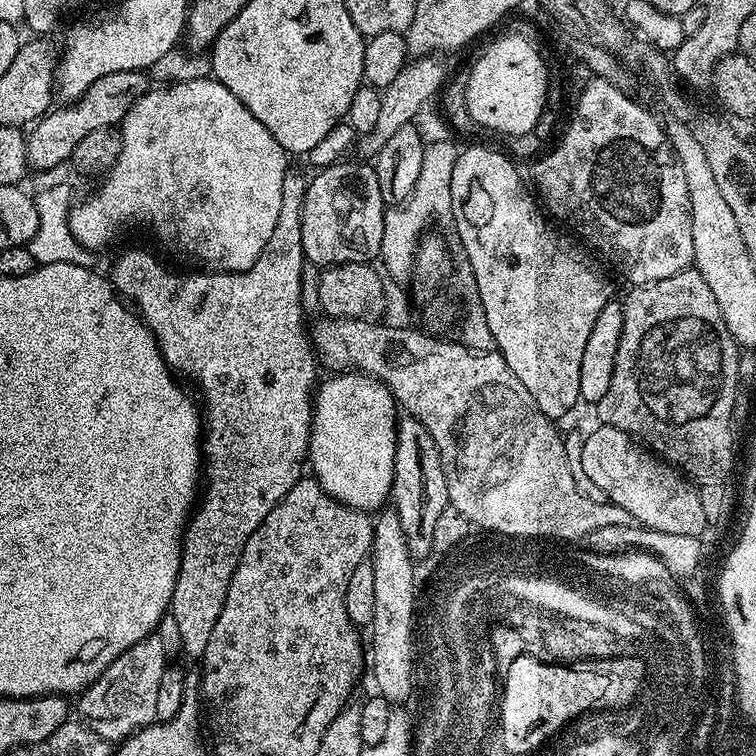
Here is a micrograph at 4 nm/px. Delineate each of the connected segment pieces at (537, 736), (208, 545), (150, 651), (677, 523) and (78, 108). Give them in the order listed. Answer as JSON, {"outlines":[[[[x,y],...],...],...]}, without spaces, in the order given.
{"outlines":[[[[532,654],[521,655],[502,676],[502,689],[506,692],[504,737],[508,748],[527,748],[530,742],[556,736],[565,725],[583,717],[605,699],[597,676],[583,676],[579,670],[564,672],[563,663],[543,664],[535,658]]],[[[296,170],[289,171],[288,179],[284,181],[284,197],[282,198],[282,214],[278,214],[278,226],[274,226],[274,234],[270,234],[270,242],[262,250],[258,262],[250,266],[245,272],[213,272],[211,270],[192,270],[196,272],[171,272],[164,264],[156,261],[152,252],[143,252],[140,248],[132,248],[124,252],[116,260],[116,265],[110,271],[113,288],[120,293],[125,301],[130,302],[144,325],[154,334],[156,345],[164,356],[168,367],[173,373],[181,377],[189,376],[196,383],[200,391],[199,399],[202,401],[202,464],[206,469],[206,479],[202,484],[202,495],[191,513],[190,519],[184,530],[184,542],[180,545],[180,569],[178,582],[174,582],[171,612],[178,621],[178,634],[182,634],[183,655],[203,657],[207,644],[210,642],[210,633],[218,623],[218,614],[222,614],[222,606],[226,606],[226,590],[230,590],[230,578],[234,578],[234,570],[238,570],[238,562],[242,558],[242,550],[246,550],[246,542],[258,526],[274,510],[274,506],[302,479],[303,470],[308,459],[308,443],[312,433],[312,406],[314,393],[318,387],[318,380],[256,380],[256,366],[242,364],[242,356],[309,356],[314,351],[310,339],[309,329],[304,328],[304,304],[300,301],[300,279],[304,276],[306,261],[302,250],[302,204],[304,202],[304,189],[306,176]]],[[[155,634],[130,646],[130,650],[126,650],[118,658],[114,658],[110,666],[106,666],[103,674],[89,688],[79,693],[79,715],[83,723],[109,742],[123,742],[147,724],[157,723],[158,685],[162,683],[162,674],[169,664],[170,653]]],[[[602,424],[582,446],[582,463],[591,481],[605,492],[607,499],[613,505],[616,503],[622,511],[629,512],[633,516],[631,519],[637,525],[658,530],[662,534],[690,534],[699,537],[705,535],[704,530],[709,527],[709,524],[699,501],[697,485],[681,475],[673,465],[661,460],[659,456],[653,454],[647,447],[641,446],[622,430],[609,424]]],[[[144,72],[106,74],[106,78],[98,78],[98,82],[94,82],[94,86],[90,86],[90,90],[86,90],[86,94],[82,94],[77,100],[41,116],[31,125],[32,133],[29,131],[26,136],[29,165],[33,169],[56,168],[63,160],[71,161],[78,142],[82,142],[86,134],[115,129],[136,101],[149,91],[150,83],[148,84],[147,79],[149,77]]]]}

